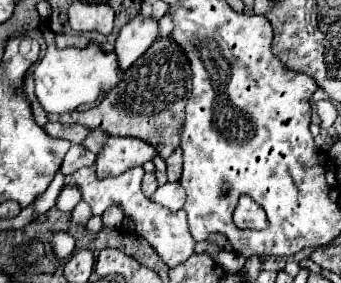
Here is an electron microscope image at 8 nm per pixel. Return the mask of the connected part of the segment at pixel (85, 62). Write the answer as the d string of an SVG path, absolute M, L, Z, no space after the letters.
M43 33L46 42L46 54L36 62L34 66L34 84L36 84L36 96L42 108L50 114L64 114L76 110L80 104L94 102L102 92L108 92L118 84L122 78L122 72L118 72L118 60L112 52L104 54L98 44L90 44L88 48L56 48L54 34Z

